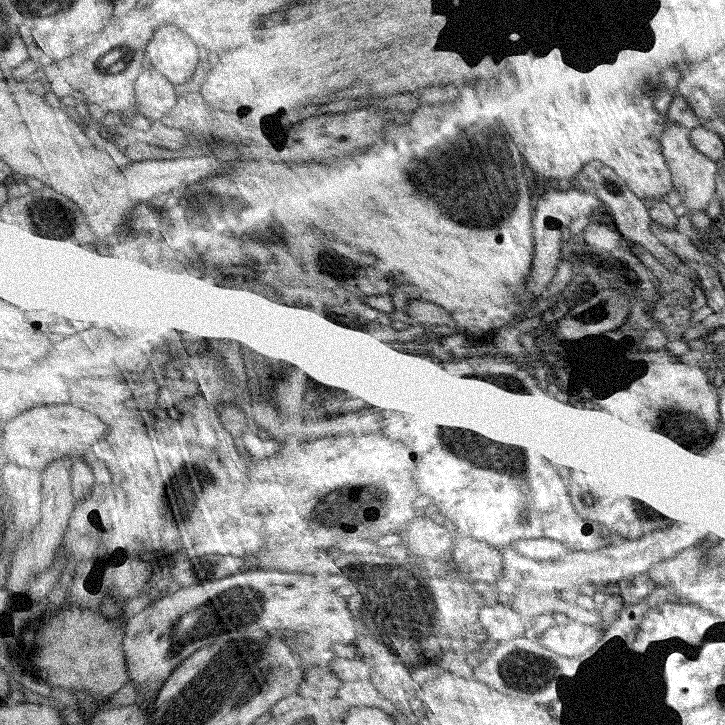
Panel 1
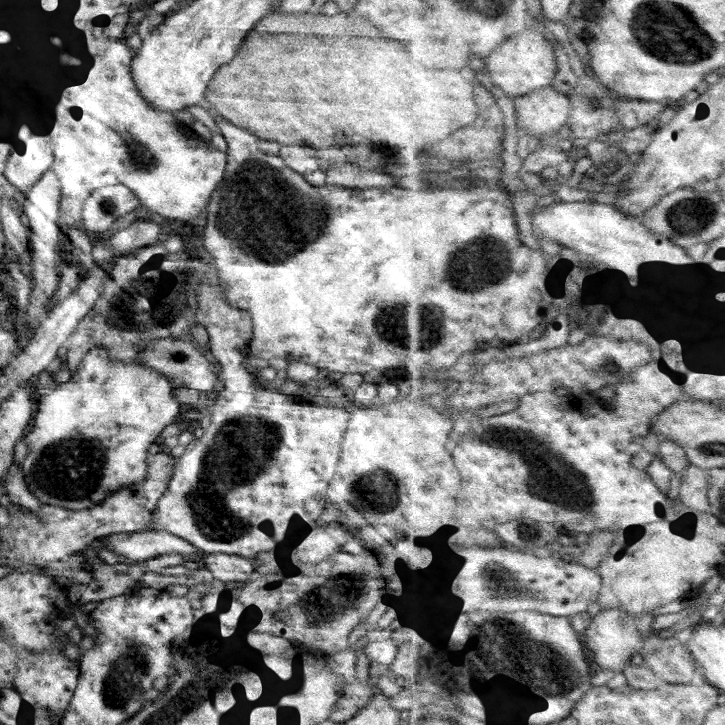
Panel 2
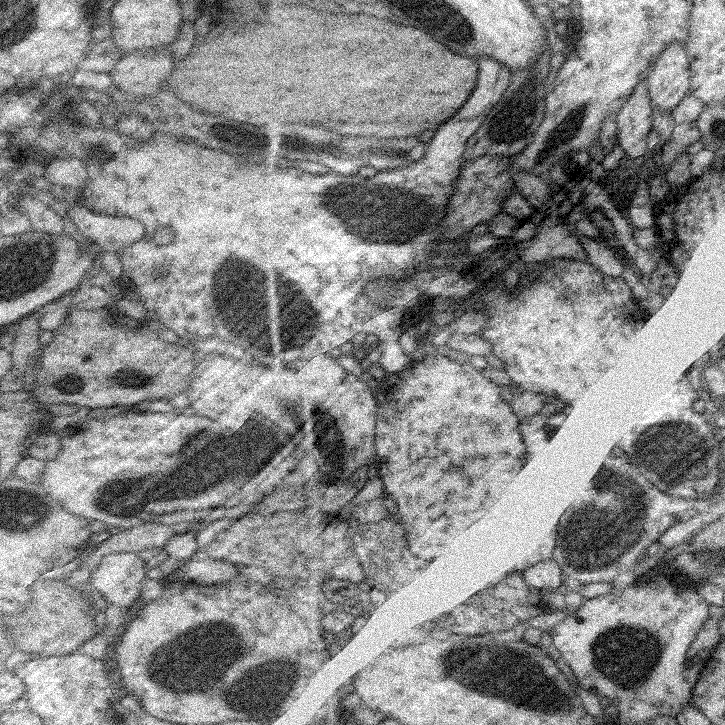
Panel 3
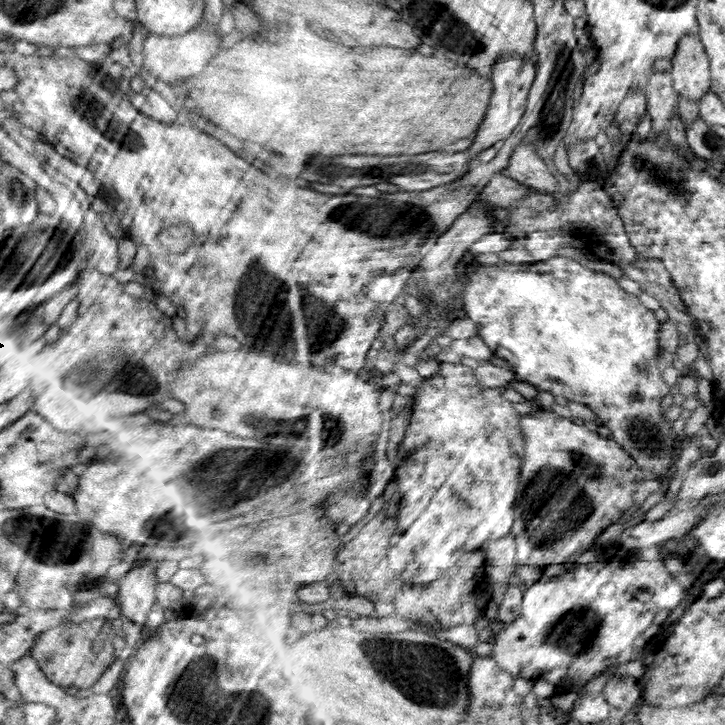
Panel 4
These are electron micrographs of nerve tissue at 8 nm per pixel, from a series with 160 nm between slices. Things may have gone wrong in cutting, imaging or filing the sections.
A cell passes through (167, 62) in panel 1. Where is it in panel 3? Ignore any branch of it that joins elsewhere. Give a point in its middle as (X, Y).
(146, 14)

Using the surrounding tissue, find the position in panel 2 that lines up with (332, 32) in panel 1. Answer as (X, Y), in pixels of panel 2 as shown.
(337, 66)

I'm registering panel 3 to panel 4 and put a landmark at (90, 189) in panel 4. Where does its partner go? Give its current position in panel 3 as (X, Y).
(61, 211)

